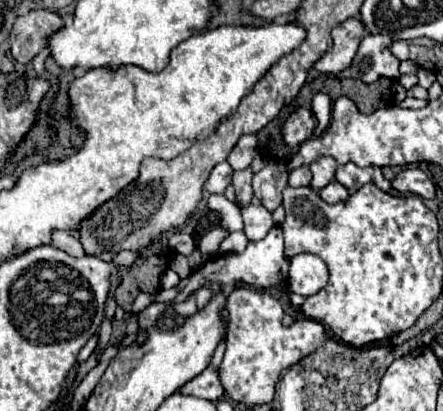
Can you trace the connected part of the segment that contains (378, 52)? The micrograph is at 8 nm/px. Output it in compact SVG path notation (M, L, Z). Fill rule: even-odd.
M367 34L361 40L361 46L353 58L349 70L337 74L337 78L355 78L361 82L375 82L379 78L397 80L399 74L399 60L391 54L393 38L387 34Z

